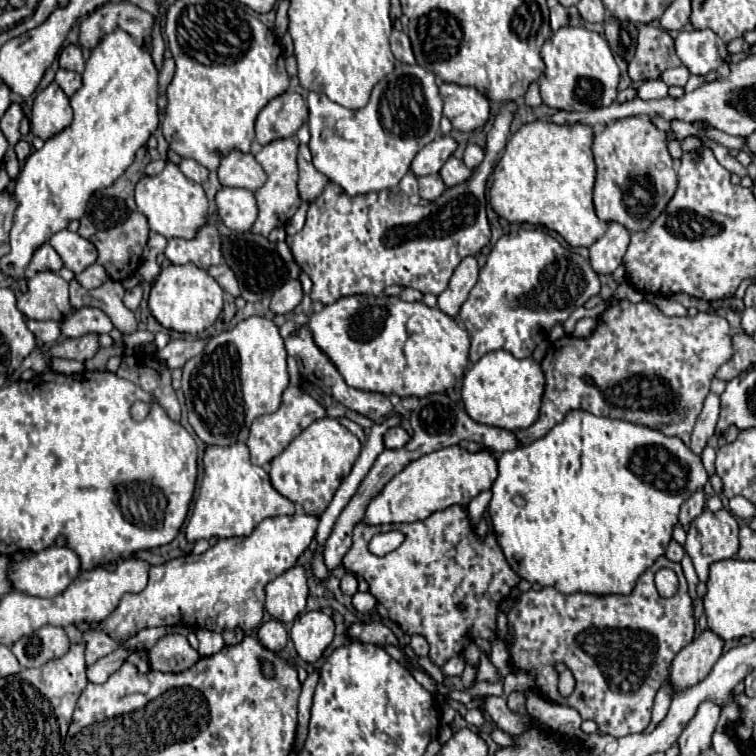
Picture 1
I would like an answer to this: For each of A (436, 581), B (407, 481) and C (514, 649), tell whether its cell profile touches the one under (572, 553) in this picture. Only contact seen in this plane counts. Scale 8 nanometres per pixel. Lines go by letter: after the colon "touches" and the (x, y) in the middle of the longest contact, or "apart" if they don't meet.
A: touches (504, 554)
B: touches (497, 474)
C: touches (608, 594)

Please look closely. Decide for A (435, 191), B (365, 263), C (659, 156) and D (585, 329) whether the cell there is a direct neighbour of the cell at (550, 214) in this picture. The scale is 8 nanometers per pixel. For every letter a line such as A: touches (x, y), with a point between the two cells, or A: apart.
A: apart
B: touches (499, 157)
C: touches (594, 181)
D: apart

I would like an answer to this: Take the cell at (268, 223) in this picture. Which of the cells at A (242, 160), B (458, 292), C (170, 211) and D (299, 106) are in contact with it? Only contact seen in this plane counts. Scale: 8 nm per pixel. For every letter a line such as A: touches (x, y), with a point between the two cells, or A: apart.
A: touches (261, 168)
B: apart
C: apart
D: touches (275, 139)

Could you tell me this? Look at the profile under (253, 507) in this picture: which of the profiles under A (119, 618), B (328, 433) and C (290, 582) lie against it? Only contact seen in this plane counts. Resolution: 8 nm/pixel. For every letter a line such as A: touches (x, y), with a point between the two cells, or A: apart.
A: touches (258, 524)
B: touches (279, 492)
C: apart

